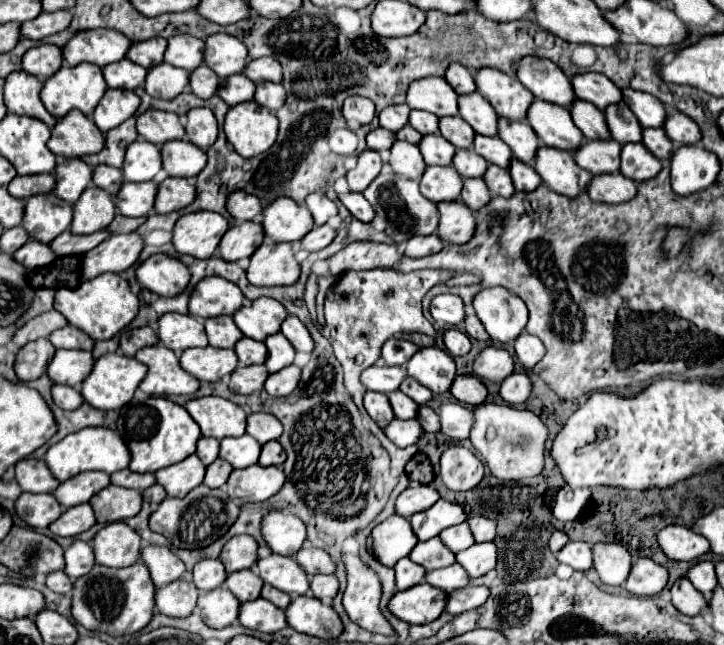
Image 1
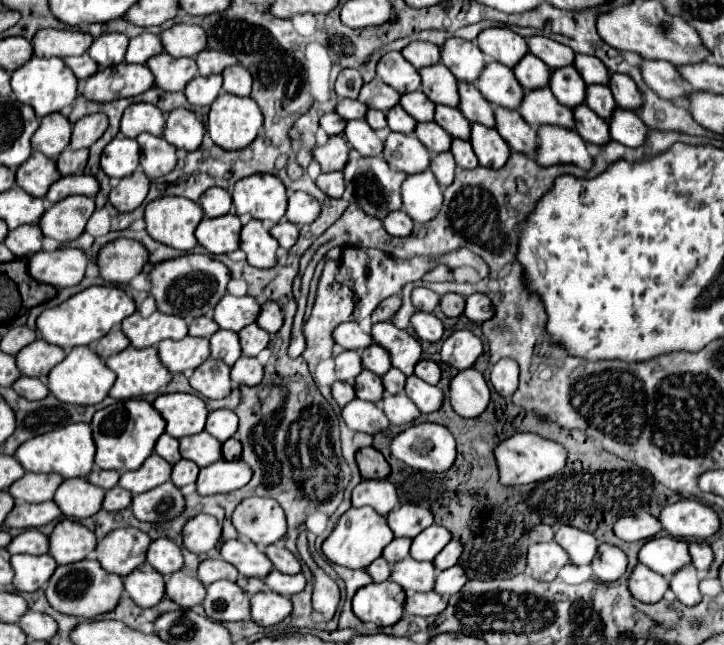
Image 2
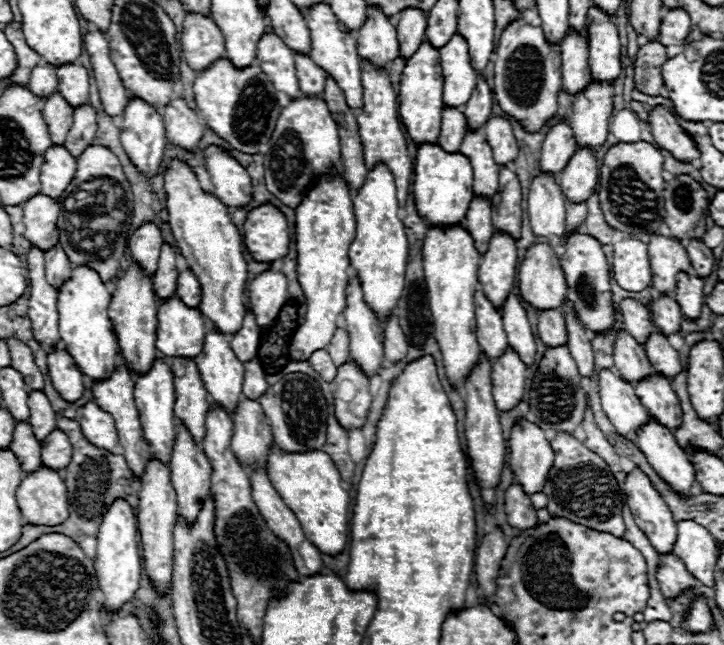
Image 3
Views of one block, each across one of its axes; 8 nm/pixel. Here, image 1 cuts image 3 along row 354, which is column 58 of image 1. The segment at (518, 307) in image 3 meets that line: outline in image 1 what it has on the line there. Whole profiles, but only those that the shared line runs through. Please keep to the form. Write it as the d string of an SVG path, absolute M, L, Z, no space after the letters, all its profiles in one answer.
M80 504L76 508L66 510L54 524L50 524L50 532L56 536L78 536L90 530L96 524L96 516L90 504Z

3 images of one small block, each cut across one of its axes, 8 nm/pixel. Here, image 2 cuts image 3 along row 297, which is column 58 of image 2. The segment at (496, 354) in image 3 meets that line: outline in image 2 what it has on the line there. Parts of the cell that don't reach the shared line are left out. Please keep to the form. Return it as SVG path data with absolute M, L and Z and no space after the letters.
M26 472L20 480L16 480L8 492L16 498L16 500L24 500L24 502L46 502L52 500L56 488L62 484L62 476L60 474L34 474L34 472Z

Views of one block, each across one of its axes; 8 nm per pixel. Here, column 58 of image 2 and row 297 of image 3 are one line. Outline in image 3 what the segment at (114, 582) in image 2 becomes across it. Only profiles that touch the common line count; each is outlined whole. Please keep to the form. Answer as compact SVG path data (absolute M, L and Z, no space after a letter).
M572 234L566 244L566 252L560 258L560 266L566 276L568 292L566 300L572 302L572 308L578 320L592 332L610 332L614 326L614 306L612 306L612 288L610 288L610 266L600 248L598 240L584 234Z

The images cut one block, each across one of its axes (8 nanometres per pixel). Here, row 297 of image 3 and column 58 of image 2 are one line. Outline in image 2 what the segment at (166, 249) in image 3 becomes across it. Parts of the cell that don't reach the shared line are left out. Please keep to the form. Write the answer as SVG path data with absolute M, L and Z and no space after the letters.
M66 148L58 156L56 166L58 166L58 172L62 176L68 176L68 174L82 172L84 166L86 166L86 160L88 160L88 150L70 150L70 148Z

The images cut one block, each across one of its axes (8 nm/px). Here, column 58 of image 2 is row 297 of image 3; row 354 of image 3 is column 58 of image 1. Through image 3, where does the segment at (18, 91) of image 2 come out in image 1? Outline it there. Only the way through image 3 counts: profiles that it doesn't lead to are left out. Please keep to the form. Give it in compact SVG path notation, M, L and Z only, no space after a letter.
M94 64L62 66L44 82L42 102L46 110L56 118L62 118L74 108L90 116L106 88L108 86L102 76L102 68Z

